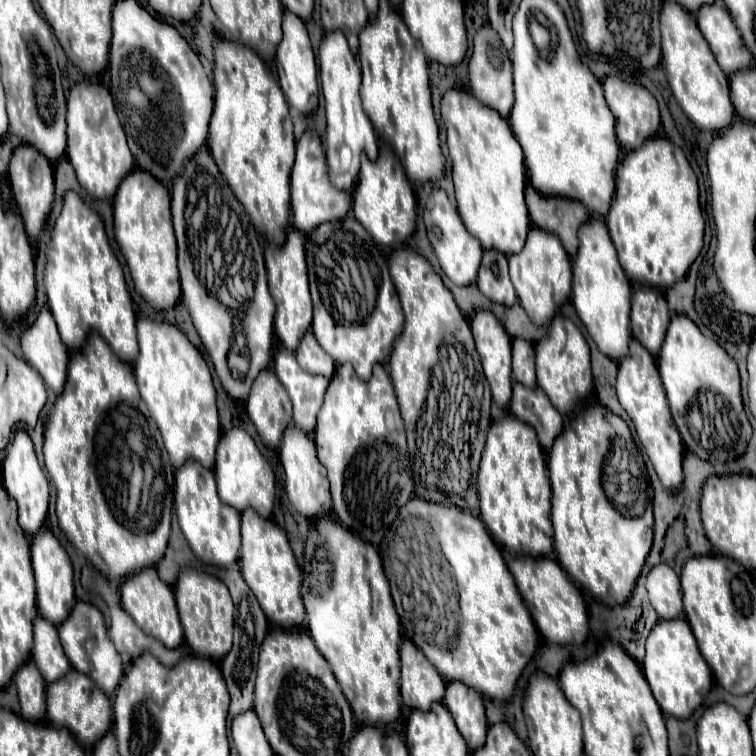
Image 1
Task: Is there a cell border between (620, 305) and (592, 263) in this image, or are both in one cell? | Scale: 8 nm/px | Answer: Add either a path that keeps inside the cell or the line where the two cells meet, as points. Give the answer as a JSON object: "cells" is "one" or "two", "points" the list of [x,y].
{"cells":"one","points":[[606,285]]}

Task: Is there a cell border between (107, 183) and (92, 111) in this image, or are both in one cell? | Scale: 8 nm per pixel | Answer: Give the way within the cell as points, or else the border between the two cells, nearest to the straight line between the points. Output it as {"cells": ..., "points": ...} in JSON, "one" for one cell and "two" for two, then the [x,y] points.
{"cells":"one","points":[[109,159]]}

